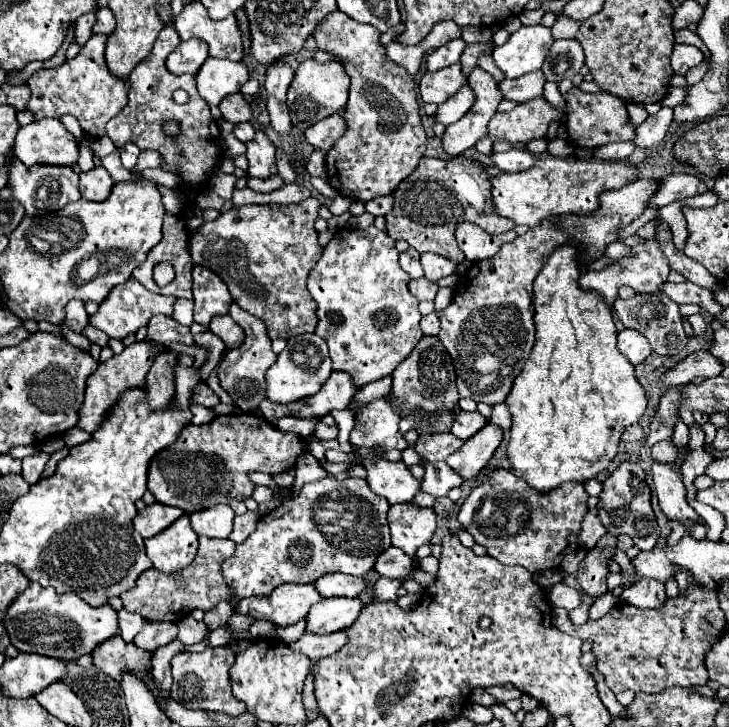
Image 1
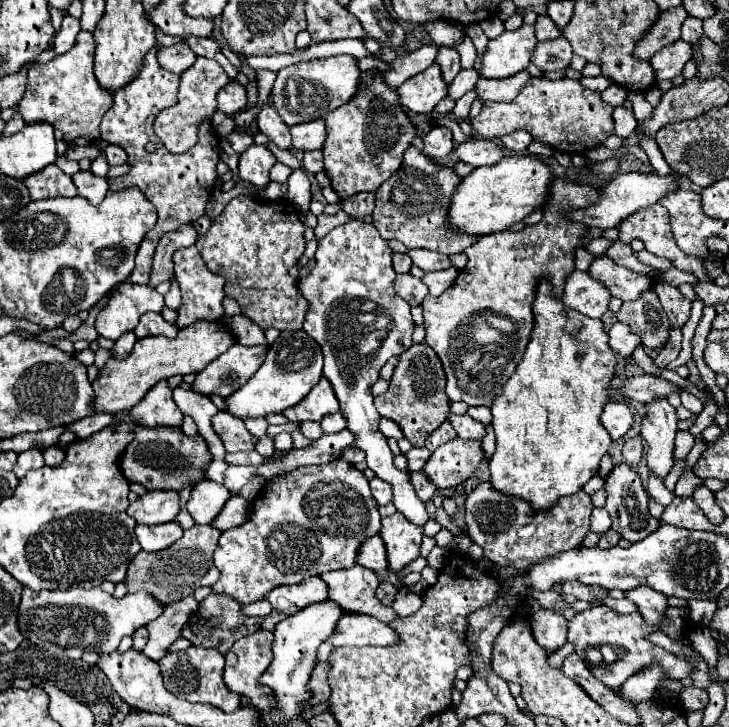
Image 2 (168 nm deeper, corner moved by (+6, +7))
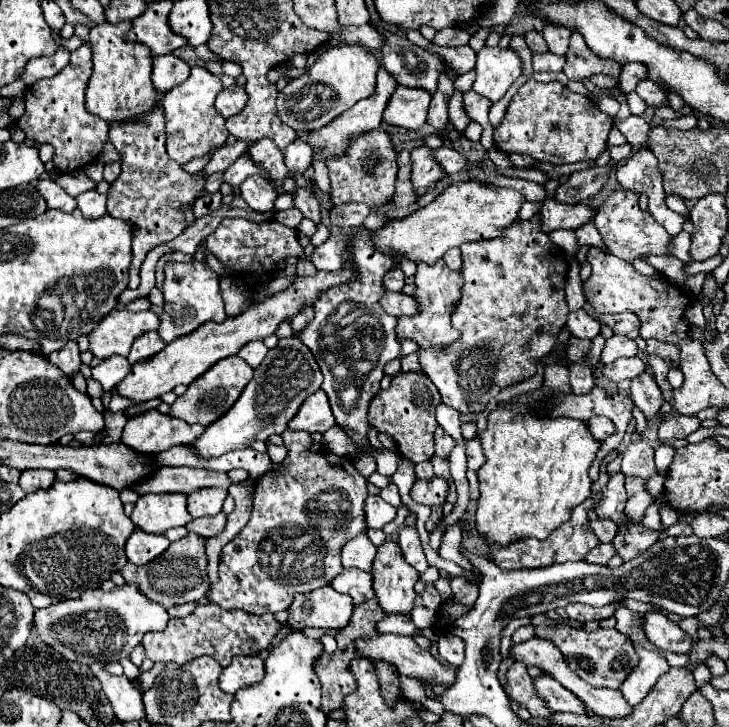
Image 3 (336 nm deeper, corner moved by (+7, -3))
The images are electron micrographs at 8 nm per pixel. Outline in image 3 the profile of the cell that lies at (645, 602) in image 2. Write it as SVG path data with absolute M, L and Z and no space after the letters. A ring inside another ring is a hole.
M651 612L645 616L645 634L651 644L665 652L687 654L693 646L693 640L687 632L683 632L675 622L665 618L661 612Z

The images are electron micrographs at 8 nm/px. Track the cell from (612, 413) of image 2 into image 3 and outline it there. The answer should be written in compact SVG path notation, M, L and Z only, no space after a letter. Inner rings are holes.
M593 416L593 418L587 420L587 424L589 424L589 432L591 432L597 440L605 440L607 436L611 436L611 434L615 432L613 422L611 422L609 418L605 418L605 416Z

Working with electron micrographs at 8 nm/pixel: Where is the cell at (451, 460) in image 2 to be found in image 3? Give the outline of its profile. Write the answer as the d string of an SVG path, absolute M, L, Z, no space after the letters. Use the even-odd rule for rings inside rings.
M439 476L433 480L417 480L411 488L411 498L417 504L427 504L427 506L441 506L447 498L447 482Z

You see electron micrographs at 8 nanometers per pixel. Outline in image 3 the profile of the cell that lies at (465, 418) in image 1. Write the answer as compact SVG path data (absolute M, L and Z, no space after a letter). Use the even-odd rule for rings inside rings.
M477 438L467 440L467 468L469 470L479 470L485 464L485 454L481 450L481 442Z

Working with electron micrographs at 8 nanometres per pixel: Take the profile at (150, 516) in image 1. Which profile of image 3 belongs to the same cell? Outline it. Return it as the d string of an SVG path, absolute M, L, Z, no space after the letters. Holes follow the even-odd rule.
M187 494L139 496L131 520L141 530L153 534L163 534L169 528L185 526L191 520L191 514L187 512Z

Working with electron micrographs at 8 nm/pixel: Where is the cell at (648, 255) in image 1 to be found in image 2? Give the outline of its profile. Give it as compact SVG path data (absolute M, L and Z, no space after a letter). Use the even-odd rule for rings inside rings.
M574 270L566 278L566 288L564 288L564 294L562 294L562 302L568 308L578 310L584 316L600 318L608 310L610 298L612 296L606 290L606 286L602 286L602 282L590 278L588 272Z

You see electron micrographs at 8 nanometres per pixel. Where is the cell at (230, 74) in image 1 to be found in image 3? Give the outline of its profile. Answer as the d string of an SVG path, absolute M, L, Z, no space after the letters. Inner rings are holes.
M193 66L189 78L165 92L161 98L161 108L165 112L165 148L167 156L179 164L187 164L193 158L201 158L221 146L229 136L225 128L225 118L215 110L215 98L221 92L221 80L201 66Z

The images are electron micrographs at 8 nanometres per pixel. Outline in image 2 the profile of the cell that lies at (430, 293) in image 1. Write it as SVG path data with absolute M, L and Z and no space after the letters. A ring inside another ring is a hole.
M398 274L396 282L394 282L394 288L396 288L396 294L412 306L420 304L424 300L424 296L428 294L426 284L412 274Z

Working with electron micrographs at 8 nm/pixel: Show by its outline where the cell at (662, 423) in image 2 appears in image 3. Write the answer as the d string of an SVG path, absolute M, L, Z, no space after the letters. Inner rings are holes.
M643 372L641 376L631 380L631 398L641 408L641 412L647 416L647 420L655 418L663 404L661 390L649 372Z

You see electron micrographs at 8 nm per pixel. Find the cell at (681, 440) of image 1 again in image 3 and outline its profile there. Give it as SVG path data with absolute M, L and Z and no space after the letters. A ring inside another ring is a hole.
M647 356L647 364L657 380L657 384L661 386L661 392L663 392L663 398L667 402L671 402L671 386L667 382L667 372L669 372L669 364L661 358L661 356Z

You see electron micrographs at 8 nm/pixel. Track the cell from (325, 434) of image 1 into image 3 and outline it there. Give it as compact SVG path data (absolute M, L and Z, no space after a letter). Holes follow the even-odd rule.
M157 410L129 418L121 442L137 454L159 454L171 446L189 444L195 436L201 436L205 428L185 424L183 420L171 418Z

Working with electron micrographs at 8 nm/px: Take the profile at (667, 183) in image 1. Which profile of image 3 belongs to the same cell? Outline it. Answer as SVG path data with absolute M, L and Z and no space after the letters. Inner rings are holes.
M549 198L543 202L539 216L541 216L541 230L545 234L549 234L549 232L559 230L559 228L575 230L575 228L591 222L595 212L587 204L565 206L565 204L557 204L557 200Z

